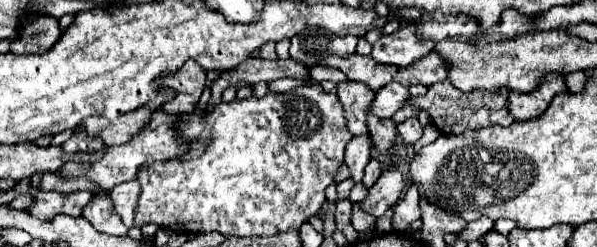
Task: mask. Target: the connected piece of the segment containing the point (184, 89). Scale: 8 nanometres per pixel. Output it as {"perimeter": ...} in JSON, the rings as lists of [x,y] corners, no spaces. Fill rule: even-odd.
{"perimeter":[[[186,61],[184,67],[172,75],[172,89],[178,91],[174,101],[162,105],[168,113],[192,113],[198,105],[198,99],[206,87],[206,69],[198,61]]]}

